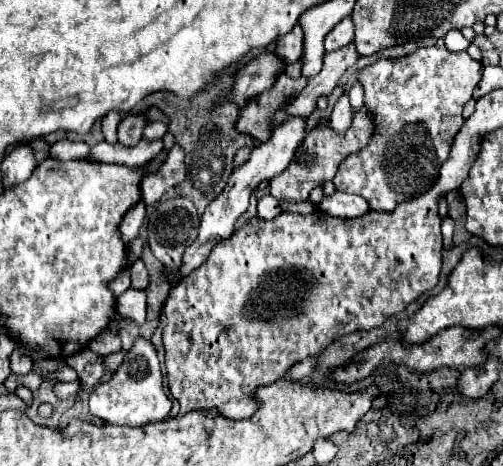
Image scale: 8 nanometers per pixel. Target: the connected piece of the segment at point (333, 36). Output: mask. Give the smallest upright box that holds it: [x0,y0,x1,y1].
[324,17,354,51]

